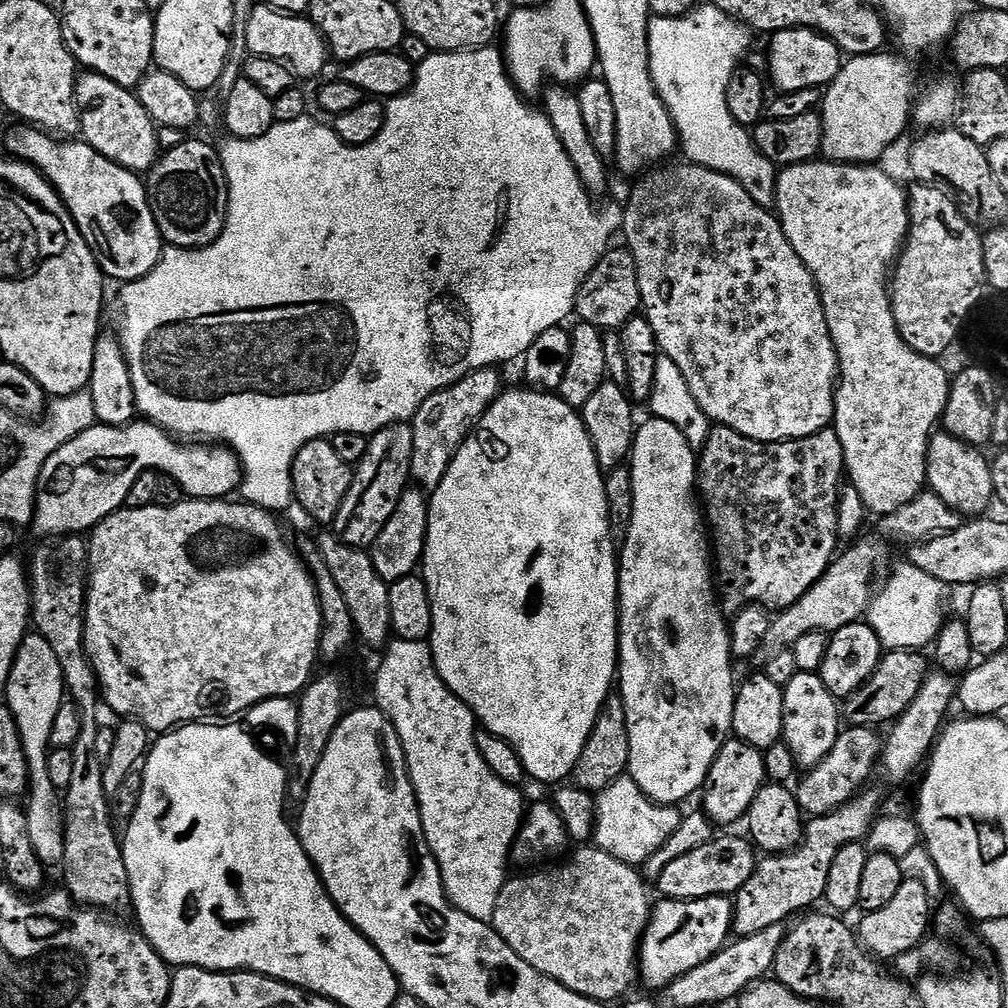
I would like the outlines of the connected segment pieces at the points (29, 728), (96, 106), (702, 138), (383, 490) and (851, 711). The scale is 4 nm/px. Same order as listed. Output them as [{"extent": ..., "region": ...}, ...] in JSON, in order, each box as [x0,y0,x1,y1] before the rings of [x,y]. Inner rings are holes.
[{"extent":[6,634,66,866],"region":[[[39,634],[25,635],[23,644],[16,651],[12,673],[8,675],[6,707],[14,714],[22,750],[28,763],[28,791],[26,793],[26,830],[30,830],[30,843],[45,866],[63,865],[66,854],[64,837],[64,805],[47,774],[47,758],[50,751],[51,731],[58,710],[66,703],[66,670],[58,662],[50,642]]]},{"extent":[76,71,161,174],"region":[[[85,71],[76,81],[77,95],[76,104],[80,107],[80,131],[83,139],[98,154],[110,158],[118,166],[128,168],[137,174],[147,173],[156,165],[158,157],[161,155],[160,133],[155,120],[150,118],[150,114],[142,106],[142,102],[136,97],[135,91],[118,86],[118,82],[110,82],[97,72]],[[84,92],[104,92],[104,96],[84,96]]]},{"extent":[648,7,777,209],"region":[[[700,7],[678,18],[657,16],[648,25],[652,81],[668,107],[677,137],[688,136],[687,159],[734,178],[758,206],[771,209],[776,202],[777,165],[756,149],[753,133],[734,122],[726,106],[726,86],[753,42],[751,31],[744,36],[708,36]]]},{"extent":[334,423,414,548],"region":[[[411,423],[391,424],[389,428],[372,433],[362,462],[355,465],[350,490],[346,490],[346,498],[342,498],[334,521],[334,531],[342,542],[355,548],[371,548],[394,514],[404,492],[410,487],[413,458],[414,434]]]},{"extent":[842,651,930,728],"region":[[[889,651],[881,659],[875,674],[864,683],[854,695],[847,697],[842,706],[845,721],[851,727],[876,728],[878,724],[889,725],[899,719],[910,702],[917,697],[918,690],[924,684],[930,667],[921,653]]]}]

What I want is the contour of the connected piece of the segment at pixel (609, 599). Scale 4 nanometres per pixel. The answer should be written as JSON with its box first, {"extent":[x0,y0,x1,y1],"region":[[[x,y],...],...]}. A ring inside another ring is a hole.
{"extent":[422,387,620,786],"region":[[[523,387],[520,388],[514,389],[513,392],[508,392],[508,390],[501,391],[500,397],[488,407],[486,414],[481,418],[479,424],[476,425],[472,435],[465,440],[463,446],[458,450],[458,454],[450,462],[450,470],[446,470],[446,478],[442,478],[440,485],[431,493],[430,503],[428,505],[428,536],[425,538],[422,559],[422,570],[424,568],[424,572],[422,571],[422,579],[424,585],[428,588],[430,606],[432,607],[432,634],[430,637],[432,657],[436,663],[436,669],[442,678],[442,682],[446,682],[448,689],[476,715],[479,727],[483,729],[483,731],[504,740],[517,752],[517,756],[521,760],[525,773],[527,773],[529,777],[533,776],[534,779],[541,780],[544,784],[556,786],[561,782],[567,781],[569,777],[573,775],[575,764],[579,760],[579,755],[582,754],[583,747],[586,746],[587,739],[590,738],[591,731],[594,730],[595,720],[598,718],[603,704],[613,691],[614,681],[618,676],[618,597],[620,594],[618,551],[612,545],[610,526],[608,525],[607,494],[604,489],[606,476],[598,466],[598,458],[594,454],[594,446],[590,442],[590,434],[584,425],[583,415],[581,415],[577,409],[568,405],[559,394],[525,390]]]}

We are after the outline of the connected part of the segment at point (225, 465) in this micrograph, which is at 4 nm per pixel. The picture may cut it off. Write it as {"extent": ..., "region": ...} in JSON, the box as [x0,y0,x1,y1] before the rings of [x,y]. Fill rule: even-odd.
{"extent":[34,422,242,537],"region":[[[99,422],[93,423],[92,427],[87,428],[82,434],[78,434],[70,442],[66,442],[61,446],[57,452],[50,454],[50,458],[46,462],[46,466],[42,466],[42,474],[40,475],[40,482],[36,489],[36,506],[34,509],[34,528],[38,531],[44,532],[45,537],[50,536],[62,536],[65,534],[84,534],[89,530],[96,527],[97,524],[102,523],[110,514],[119,512],[121,508],[125,507],[128,503],[128,495],[130,494],[130,486],[134,486],[134,482],[144,472],[150,472],[155,470],[157,473],[169,476],[170,479],[176,480],[178,487],[184,491],[185,497],[194,500],[222,500],[231,497],[233,493],[239,489],[242,483],[242,469],[240,466],[240,460],[236,457],[236,453],[227,446],[204,446],[208,448],[183,448],[179,439],[173,438],[165,429],[161,428],[159,423],[147,422],[148,424],[140,424],[141,422],[133,422],[123,428],[111,428],[108,424],[102,424]]]}

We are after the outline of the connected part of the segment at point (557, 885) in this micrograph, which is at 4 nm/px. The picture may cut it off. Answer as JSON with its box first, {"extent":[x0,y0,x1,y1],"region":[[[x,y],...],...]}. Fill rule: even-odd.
{"extent":[490,846,654,1002],"region":[[[588,846],[577,847],[580,849],[557,868],[505,880],[490,923],[502,942],[506,942],[522,962],[574,990],[574,994],[607,1002],[626,995],[632,979],[637,979],[640,942],[652,919],[654,900],[648,897],[645,877],[633,865],[623,864],[595,846],[584,847]]]}

